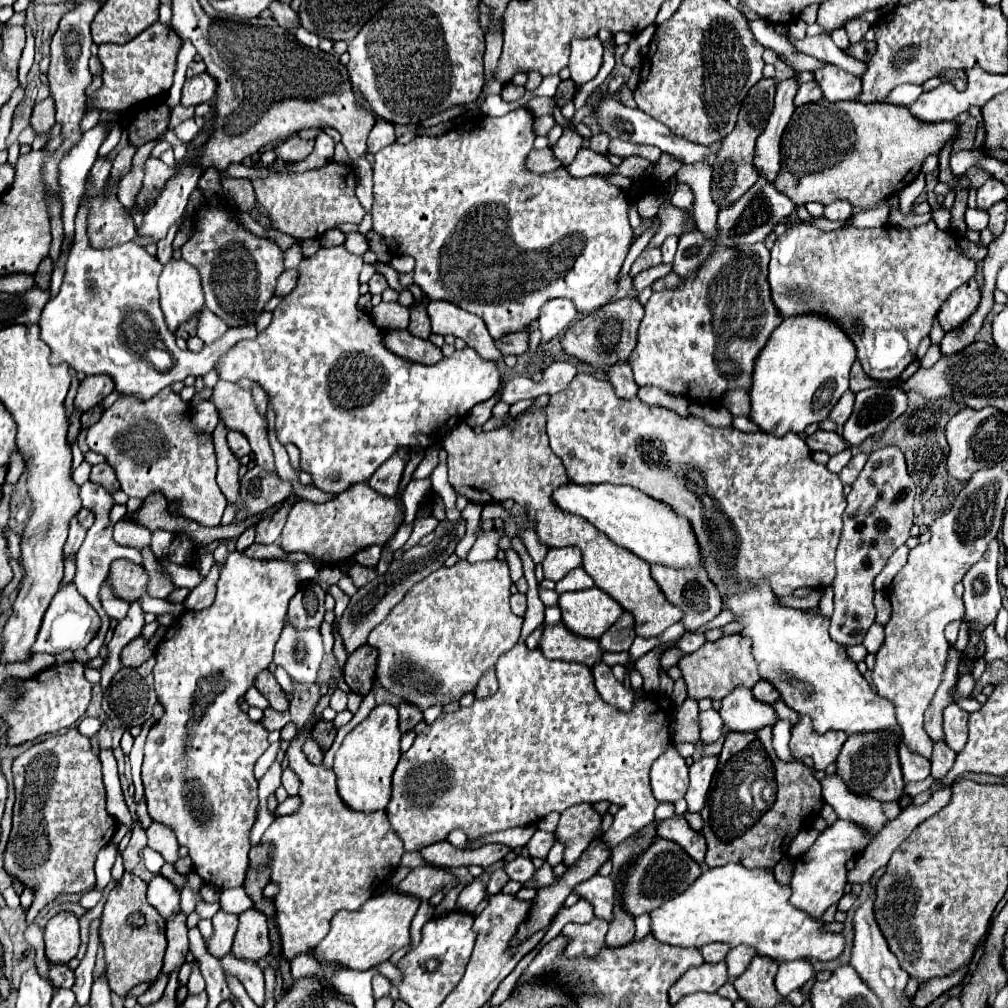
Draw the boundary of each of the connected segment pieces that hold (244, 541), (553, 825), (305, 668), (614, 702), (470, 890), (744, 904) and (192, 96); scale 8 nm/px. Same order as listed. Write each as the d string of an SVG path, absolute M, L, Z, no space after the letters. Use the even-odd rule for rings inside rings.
M251 526L247 529L248 531L245 531L243 534L241 534L236 539L236 550L238 552L243 552L245 549L247 549L251 544L254 543L255 535L256 535L256 526Z
M552 812L539 820L537 823L537 828L539 830L543 830L546 832L554 833L556 831L558 822L559 822L560 814L556 812Z
M290 624L284 626L280 640L276 642L274 664L282 666L294 682L300 682L304 686L316 684L322 658L324 648L318 630L310 628L300 632Z
M604 662L596 664L592 668L592 674L594 674L594 684L596 684L596 690L600 692L600 696L614 708L622 710L622 712L630 712L632 706L634 706L634 694L632 690L628 690L622 682L618 682L614 676L612 676L612 668Z
M474 880L472 884L468 884L468 886L460 892L460 896L458 896L458 900L456 900L456 910L474 912L476 906L480 904L480 900L482 900L484 896L486 896L486 890L484 890L484 886L482 886L482 880ZM458 902L460 902L462 908L458 908Z
M740 864L708 868L686 892L650 914L652 934L672 946L700 948L704 944L724 942L734 948L746 944L760 956L770 956L780 962L796 958L836 960L844 952L846 938L824 930L822 920L812 920L812 916L794 908L788 902L790 894L792 888L778 884L770 870L748 870Z
M206 72L192 76L184 82L184 88L182 88L184 106L196 106L202 102L210 102L212 96L216 96L216 82Z

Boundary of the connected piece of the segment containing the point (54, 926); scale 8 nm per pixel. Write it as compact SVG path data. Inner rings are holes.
M58 912L44 928L46 956L54 964L68 964L80 946L78 918L72 912Z

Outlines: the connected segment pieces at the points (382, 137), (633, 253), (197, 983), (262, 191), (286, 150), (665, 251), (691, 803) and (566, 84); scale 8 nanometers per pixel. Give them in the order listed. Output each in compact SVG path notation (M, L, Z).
M380 120L376 122L376 126L372 128L370 136L368 136L368 152L370 154L376 154L380 152L382 148L390 146L396 142L396 136L394 136L394 126L388 124L386 120Z
M656 218L654 222L654 228L651 228L650 230L648 230L648 232L643 233L640 237L636 239L636 241L634 241L634 243L630 247L624 264L622 265L618 280L621 280L622 277L629 274L632 264L647 247L649 241L652 239L652 236L654 236L654 234L658 231L659 227L660 220L659 218Z
M194 964L192 972L190 972L190 980L188 980L188 994L194 996L194 994L200 994L200 992L204 992L204 978L202 978L198 966Z
M330 162L324 168L316 168L296 176L272 174L266 180L252 180L252 184L260 212L268 216L280 232L290 234L296 240L316 238L320 232L326 232L340 222L358 224L366 214L354 194L356 172L348 164Z
M294 134L286 142L274 146L274 152L280 162L298 162L306 158L312 152L312 148L314 148L314 140L302 140L298 134Z
M668 236L668 238L664 240L664 244L660 246L660 250L662 250L662 256L664 256L664 262L672 262L672 260L674 260L676 244L678 244L678 236Z
M704 756L700 762L694 762L690 766L690 788L686 792L686 802L690 812L702 810L712 776L716 772L716 760L718 756Z
M564 80L564 82L560 82L554 100L562 108L562 106L566 106L574 98L574 94L576 94L576 84L572 80Z

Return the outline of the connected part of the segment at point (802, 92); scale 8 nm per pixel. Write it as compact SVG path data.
M806 82L806 84L800 86L794 104L796 104L796 106L802 106L802 104L808 104L808 102L818 102L820 98L822 98L820 86L818 86L816 82Z

